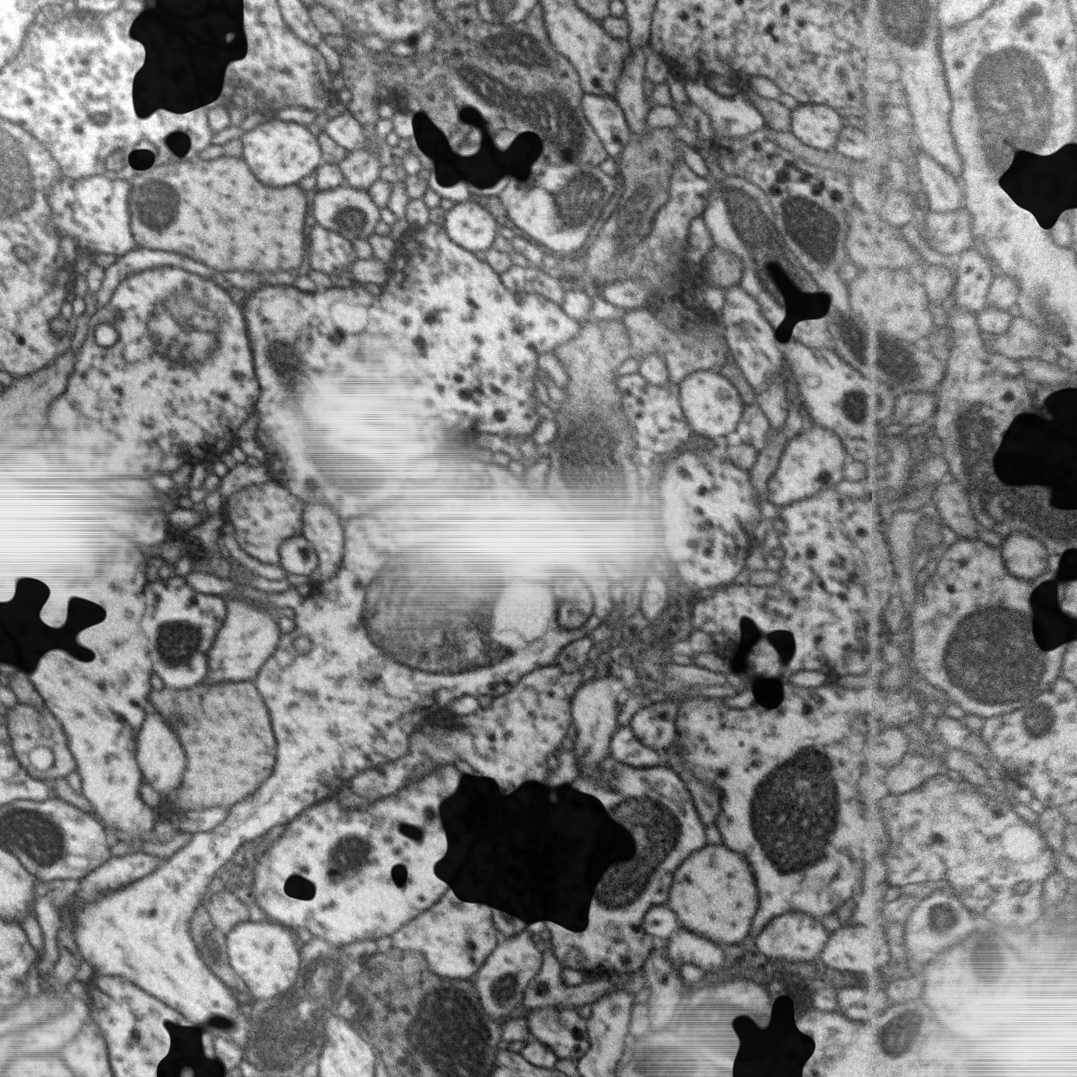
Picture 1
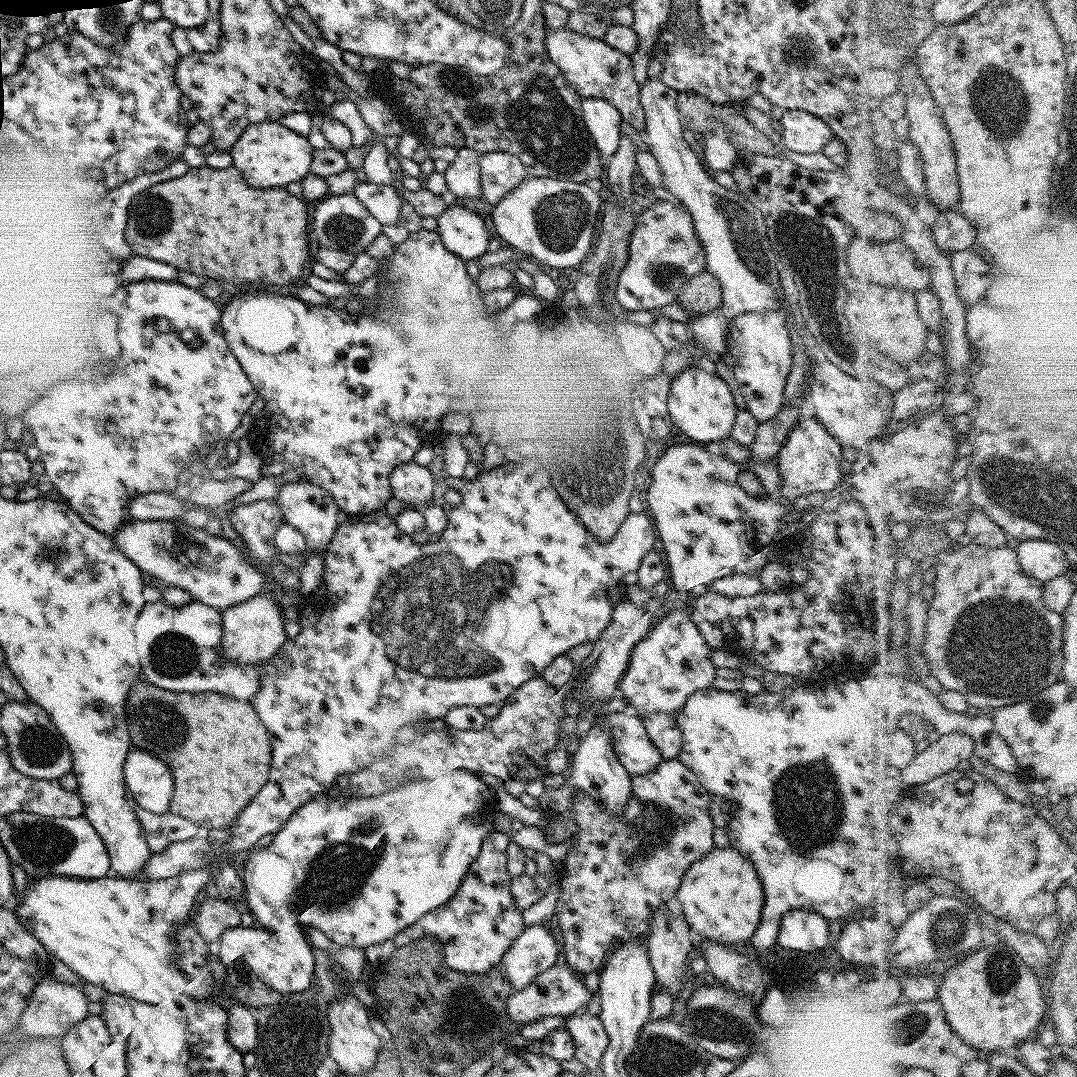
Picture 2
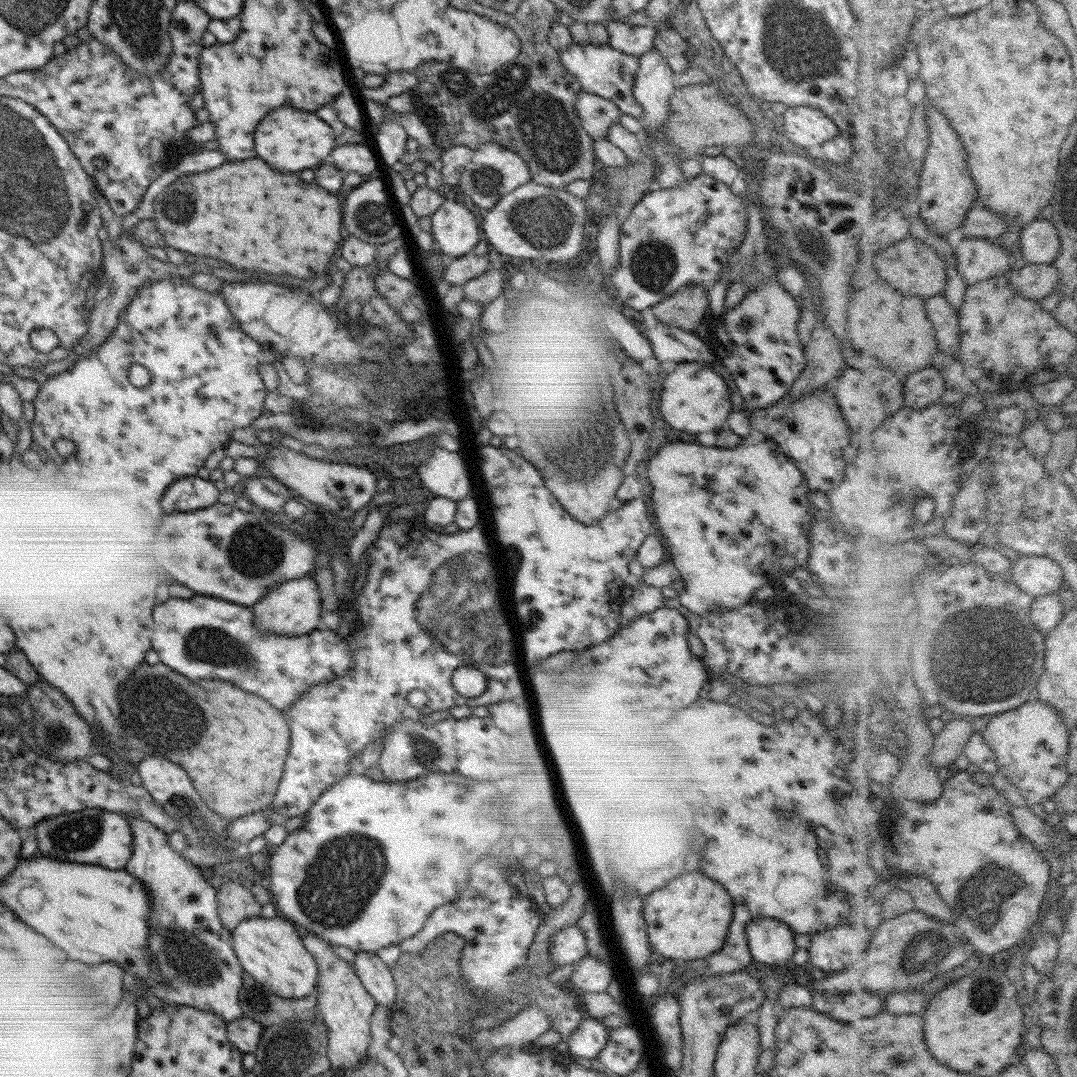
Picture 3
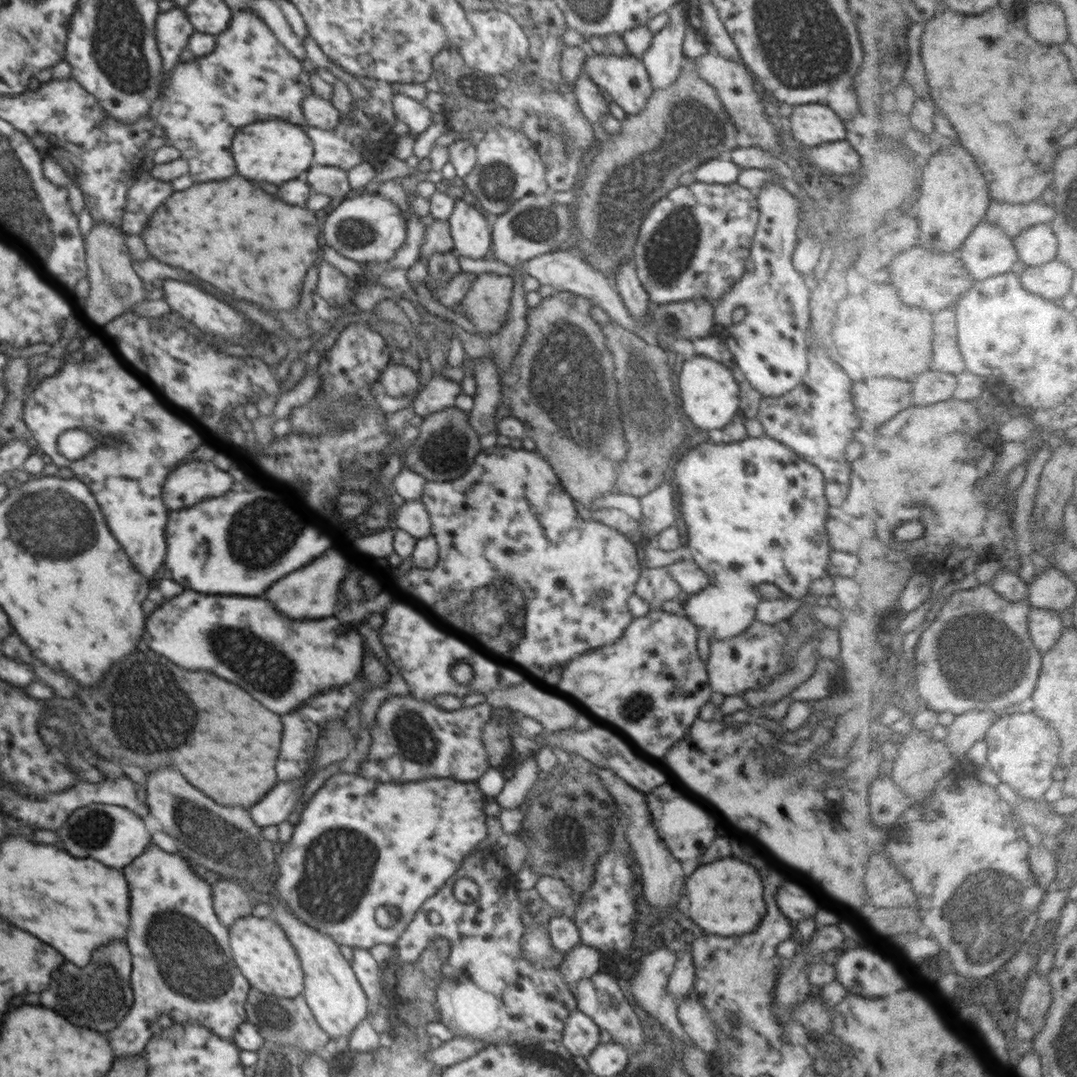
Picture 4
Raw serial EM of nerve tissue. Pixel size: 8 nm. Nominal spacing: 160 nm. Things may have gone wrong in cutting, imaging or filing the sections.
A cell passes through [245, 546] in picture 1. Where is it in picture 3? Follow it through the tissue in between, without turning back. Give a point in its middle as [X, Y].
[266, 493]

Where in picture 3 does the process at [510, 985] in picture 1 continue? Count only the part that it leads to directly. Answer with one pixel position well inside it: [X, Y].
[569, 946]

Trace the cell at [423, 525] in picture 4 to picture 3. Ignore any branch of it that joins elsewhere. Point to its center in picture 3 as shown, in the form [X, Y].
[446, 476]

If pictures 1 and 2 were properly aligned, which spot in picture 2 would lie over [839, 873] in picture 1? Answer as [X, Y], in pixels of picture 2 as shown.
[848, 866]

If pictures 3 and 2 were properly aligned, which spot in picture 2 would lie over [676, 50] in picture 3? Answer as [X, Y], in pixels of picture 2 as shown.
[676, 54]

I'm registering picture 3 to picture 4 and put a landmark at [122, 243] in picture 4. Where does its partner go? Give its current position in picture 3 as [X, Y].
[146, 224]

